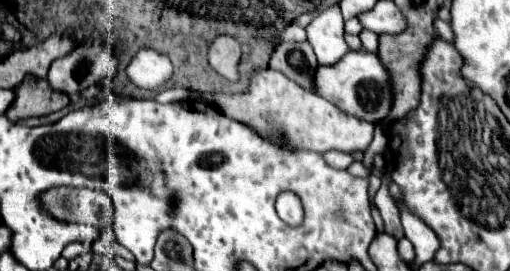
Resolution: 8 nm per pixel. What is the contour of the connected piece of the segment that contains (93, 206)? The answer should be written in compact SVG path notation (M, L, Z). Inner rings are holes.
M60 187L48 191L42 201L46 209L58 219L66 221L78 219L82 223L98 225L102 229L102 235L92 243L92 253L112 255L112 227L110 227L112 201L106 193L92 189Z

